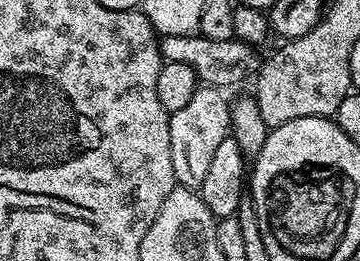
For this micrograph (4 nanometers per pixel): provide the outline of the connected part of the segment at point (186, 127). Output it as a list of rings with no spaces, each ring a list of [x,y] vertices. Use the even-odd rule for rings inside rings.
[[[200,85],[189,104],[171,115],[169,120],[169,152],[173,156],[173,172],[178,185],[198,191],[205,180],[221,140],[231,134],[231,102],[217,86]]]

